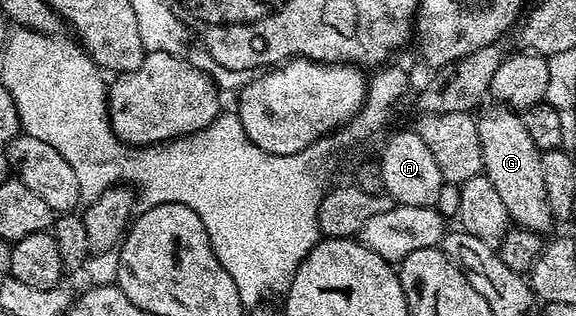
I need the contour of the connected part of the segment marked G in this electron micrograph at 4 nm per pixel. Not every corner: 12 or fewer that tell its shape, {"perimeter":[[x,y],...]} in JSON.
{"perimeter":[[492,105],[475,124],[483,174],[516,227],[553,223],[541,152],[522,117]]}

